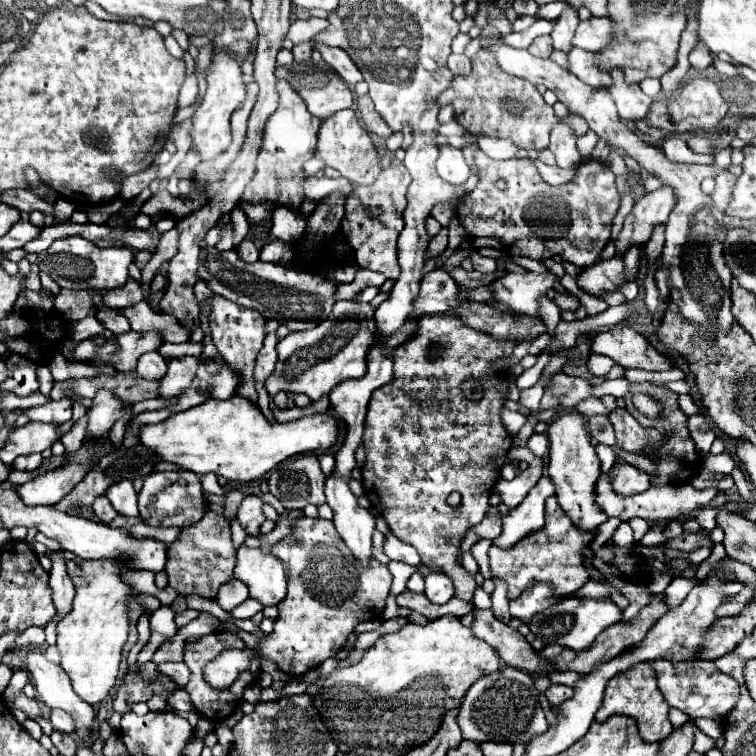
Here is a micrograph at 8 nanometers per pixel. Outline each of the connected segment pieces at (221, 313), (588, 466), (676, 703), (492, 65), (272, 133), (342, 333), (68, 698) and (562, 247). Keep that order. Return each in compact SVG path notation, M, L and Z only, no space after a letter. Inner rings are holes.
M216 298L212 302L212 312L210 312L210 330L212 330L212 340L214 346L218 348L224 364L238 372L240 384L236 388L236 394L242 398L248 398L252 404L258 402L258 394L254 388L254 364L258 350L262 348L262 342L266 338L266 318L250 308L238 306L236 302L228 302L226 298Z
M562 412L548 424L548 476L556 486L556 496L561 508L582 530L596 530L608 516L594 502L594 482L600 476L600 460L590 444L584 418L578 412Z
M656 660L652 662L652 668L658 674L658 688L666 694L666 702L674 708L680 708L692 720L696 718L724 720L724 716L738 702L740 696L738 682L732 676L716 670L714 662L710 660L698 660L694 664L672 664L668 660Z
M480 50L472 58L472 72L468 76L456 76L454 84L440 96L440 104L452 104L458 124L474 134L474 136L494 136L494 138L510 138L520 148L548 148L548 134L558 118L554 116L552 106L548 106L542 94L528 80L516 78L500 66L496 66L496 58L486 50Z
M278 80L278 94L280 94L280 106L278 110L268 118L266 128L264 128L264 142L262 142L262 152L256 160L256 176L248 184L242 202L246 200L272 200L272 202L298 202L296 196L300 198L300 186L306 178L302 172L302 164L312 158L312 148L316 148L316 136L320 128L320 118L312 116L308 108L304 106L304 100L288 80ZM276 182L282 182L282 190L276 188Z
M340 300L336 302L332 314L320 322L312 330L304 332L292 332L284 340L278 342L276 352L278 360L272 370L272 374L264 380L268 396L274 400L278 392L286 392L288 396L294 394L306 394L310 400L320 400L322 396L328 396L334 386L338 386L344 380L356 380L366 374L366 354L372 344L372 334L374 334L374 318L372 318L372 306L370 304L358 304L354 300Z
M40 650L28 652L28 672L34 680L34 688L38 690L42 702L48 708L60 708L72 714L76 722L76 734L86 740L94 730L94 708L80 700L72 690L70 678L58 664L46 660Z
M476 152L476 164L482 170L482 178L478 186L464 196L464 204L458 210L458 220L464 226L466 234L470 236L492 236L502 240L502 244L516 256L528 256L534 260L542 258L552 258L556 254L564 252L564 260L572 262L574 266L592 266L600 262L600 254L604 246L610 240L610 228L612 228L612 218L618 212L620 206L620 194L614 186L614 172L610 170L608 164L602 164L594 158L584 160L578 168L576 174L566 186L560 186L558 196L556 188L548 186L536 172L536 168L528 160L504 160L496 162L488 158L482 152ZM498 180L504 180L504 190L498 188Z

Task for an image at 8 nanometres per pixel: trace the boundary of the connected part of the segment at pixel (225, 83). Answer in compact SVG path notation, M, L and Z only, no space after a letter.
M214 50L210 66L206 68L206 80L208 80L208 90L204 94L202 104L194 112L194 146L198 148L202 160L210 160L218 156L222 150L230 146L230 116L236 110L236 106L246 98L246 82L244 74L240 68L240 62L228 52L228 50Z

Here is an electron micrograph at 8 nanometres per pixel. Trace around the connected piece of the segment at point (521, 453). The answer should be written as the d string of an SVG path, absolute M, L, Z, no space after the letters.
M526 446L513 447L507 454L507 457L513 461L515 459L524 460L528 463L528 468L522 470L514 480L498 480L496 484L496 492L502 494L502 502L508 508L516 508L528 494L528 490L540 480L542 472L544 472L544 462L532 454Z

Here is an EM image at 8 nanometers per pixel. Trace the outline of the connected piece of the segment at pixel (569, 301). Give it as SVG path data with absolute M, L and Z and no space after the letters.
M558 294L554 302L558 304L558 308L560 308L560 310L576 310L576 308L580 306L580 304L578 304L578 300L576 300L574 296L568 296L568 294Z

